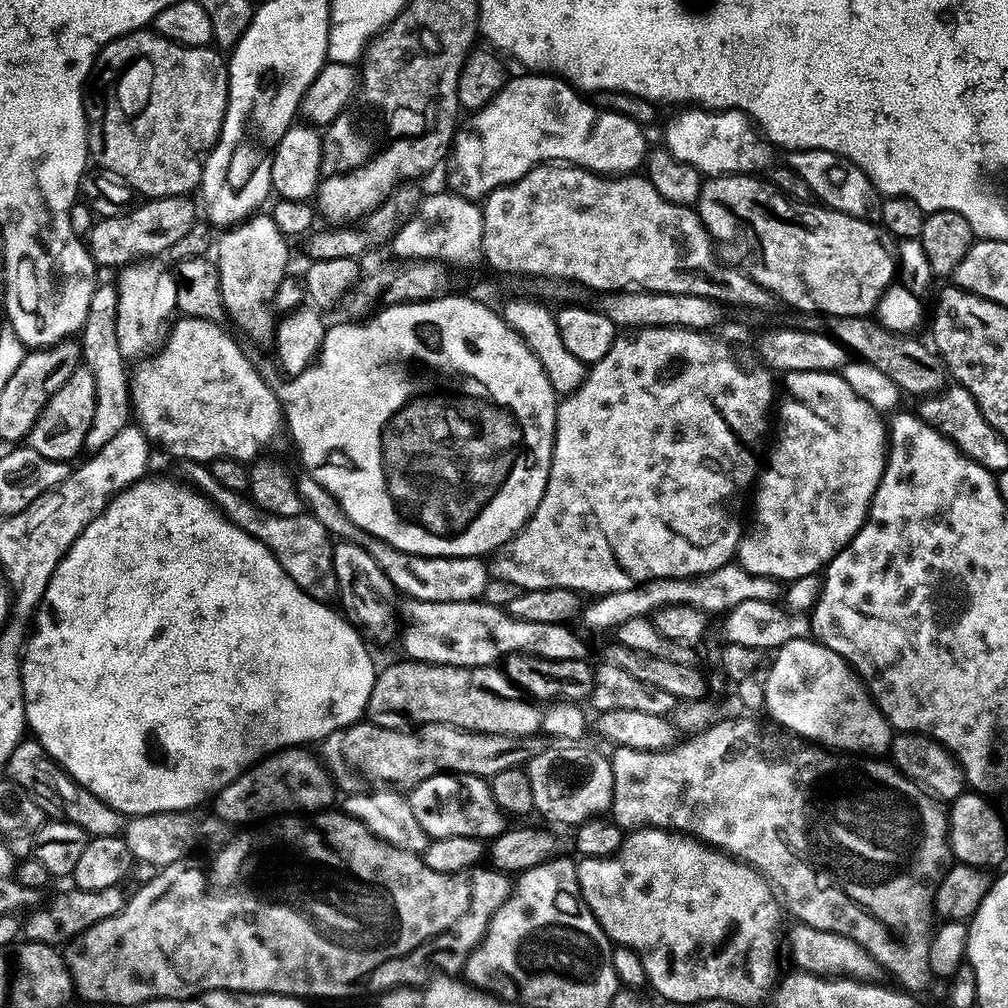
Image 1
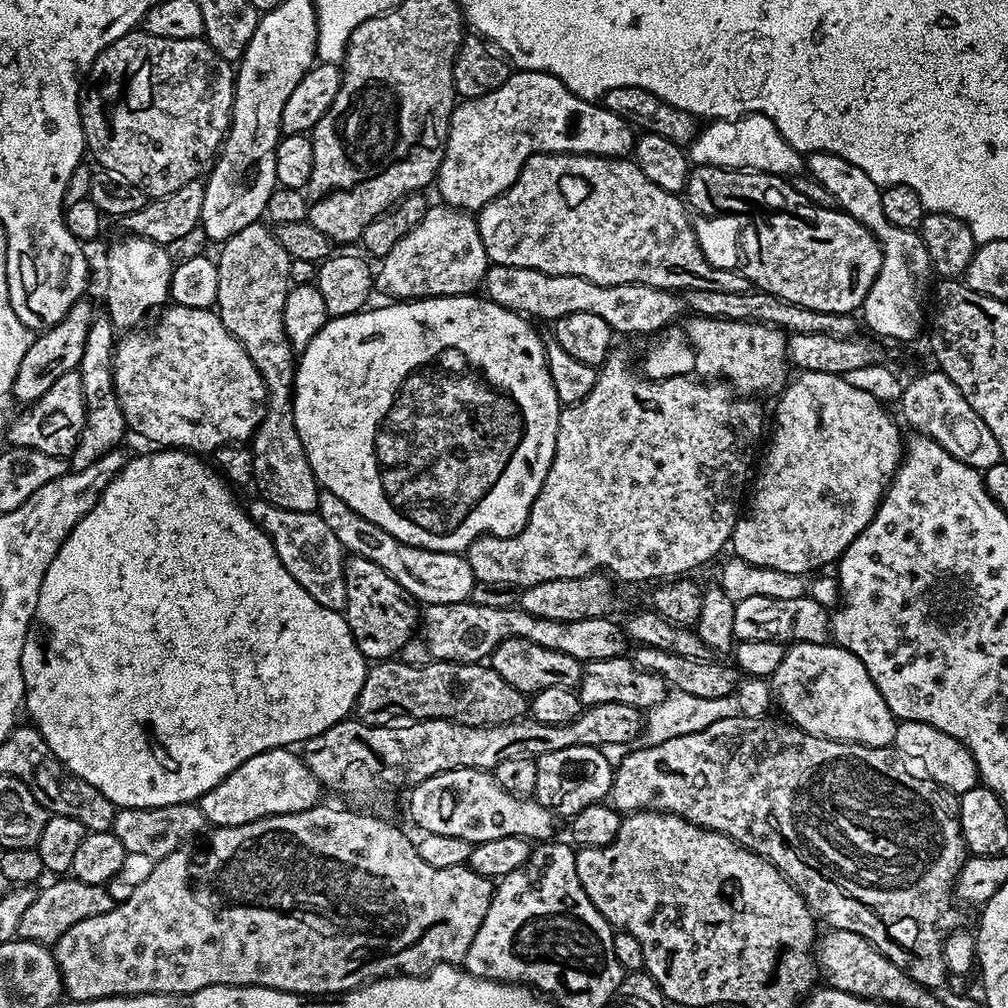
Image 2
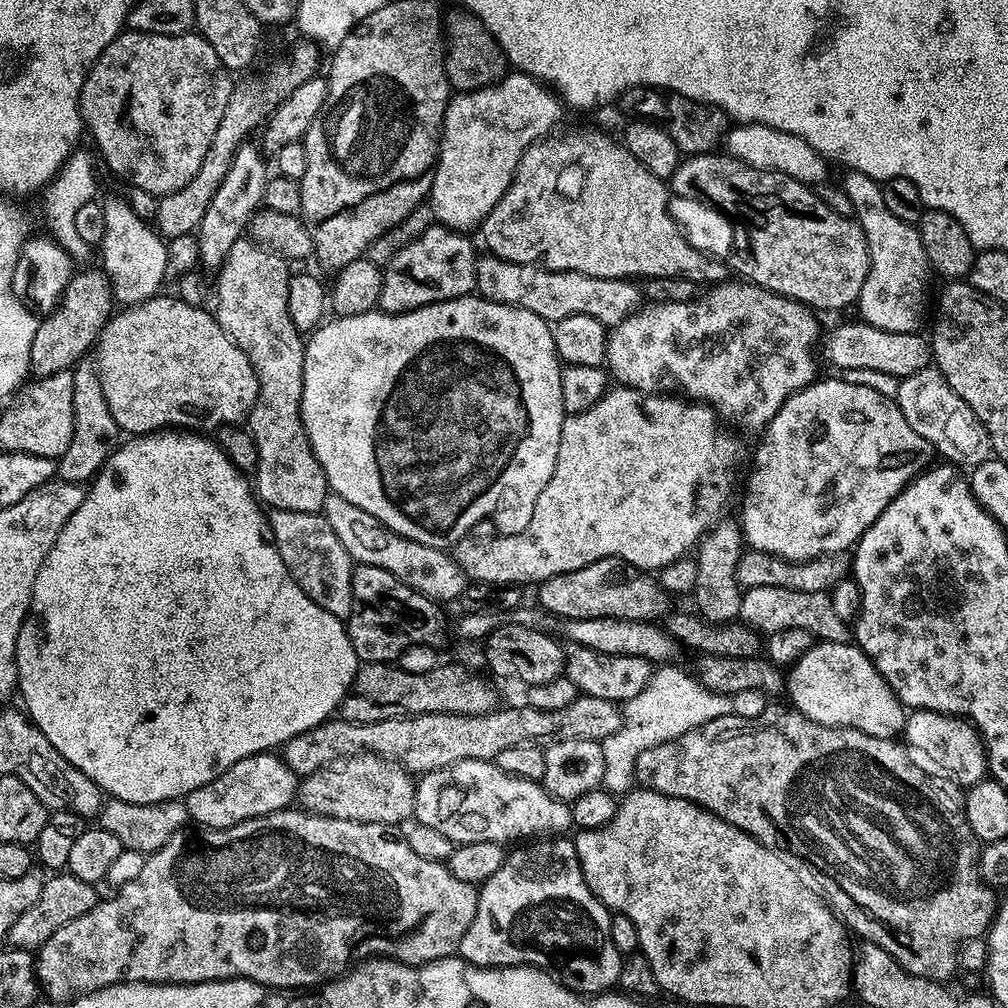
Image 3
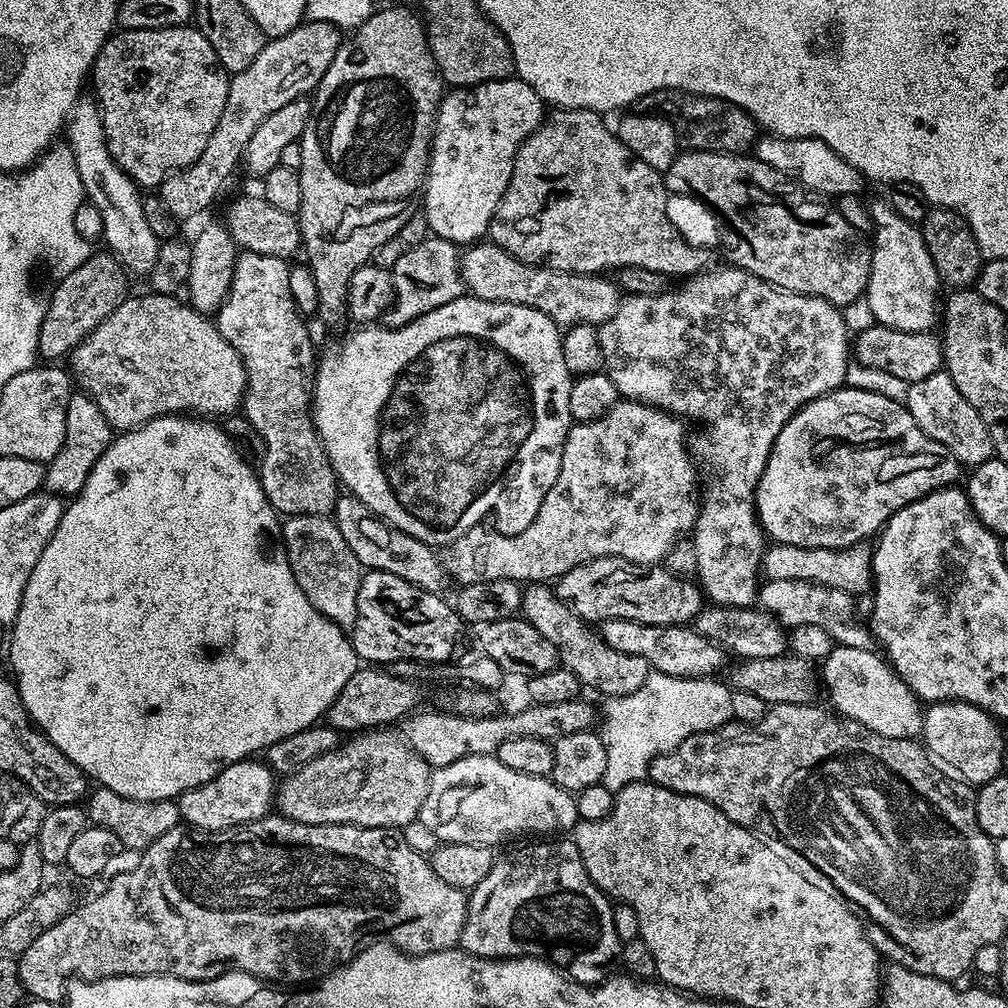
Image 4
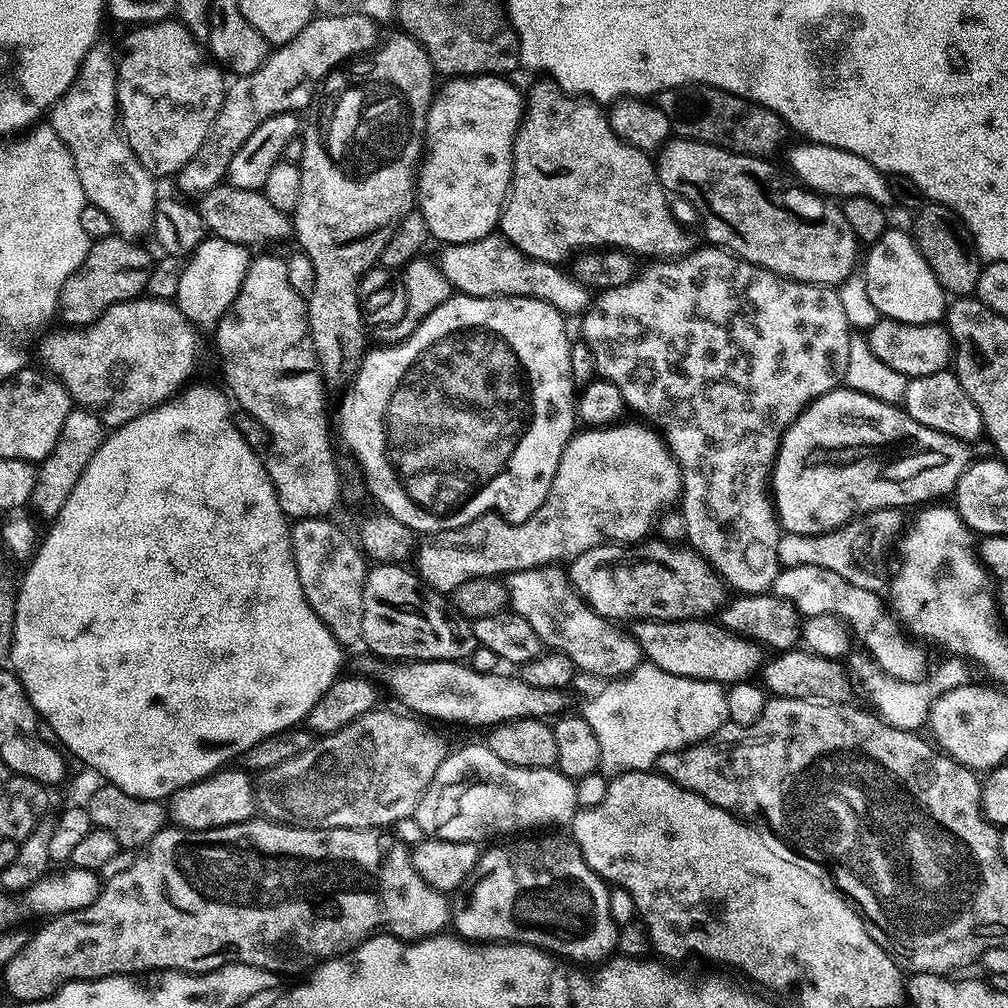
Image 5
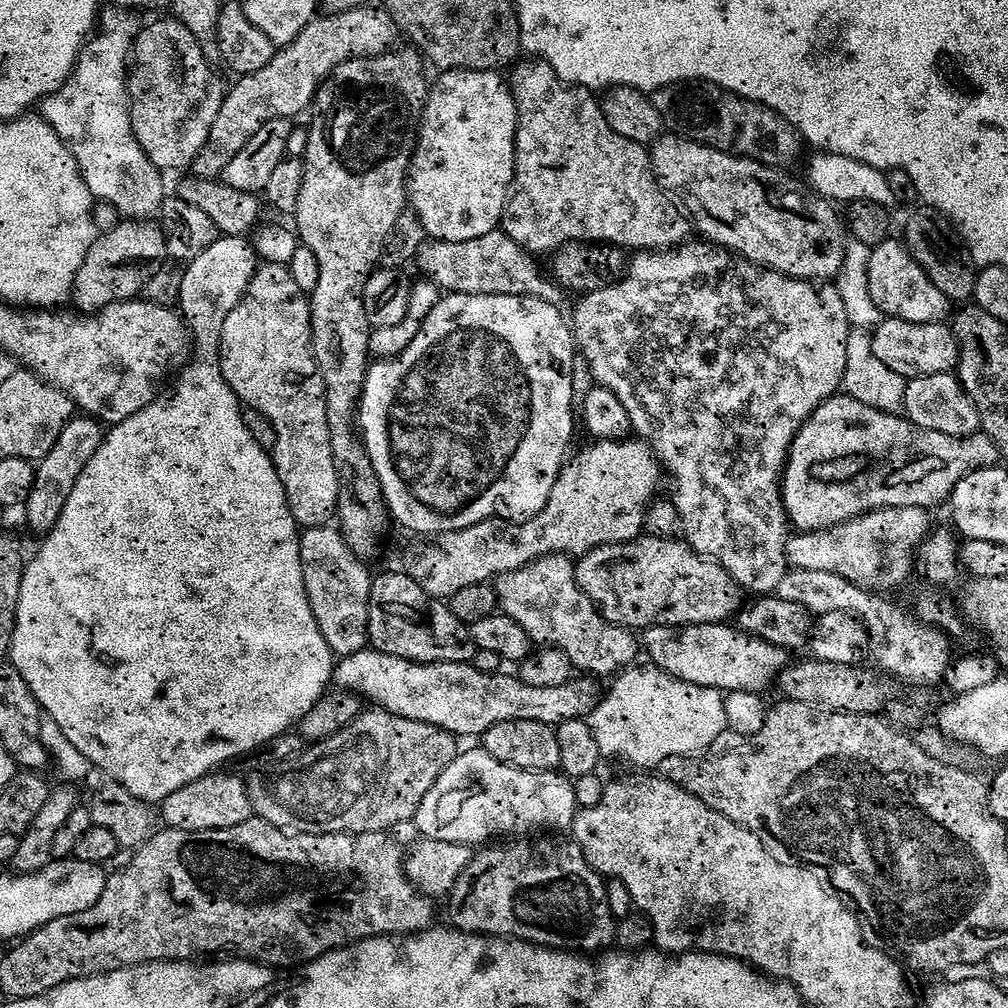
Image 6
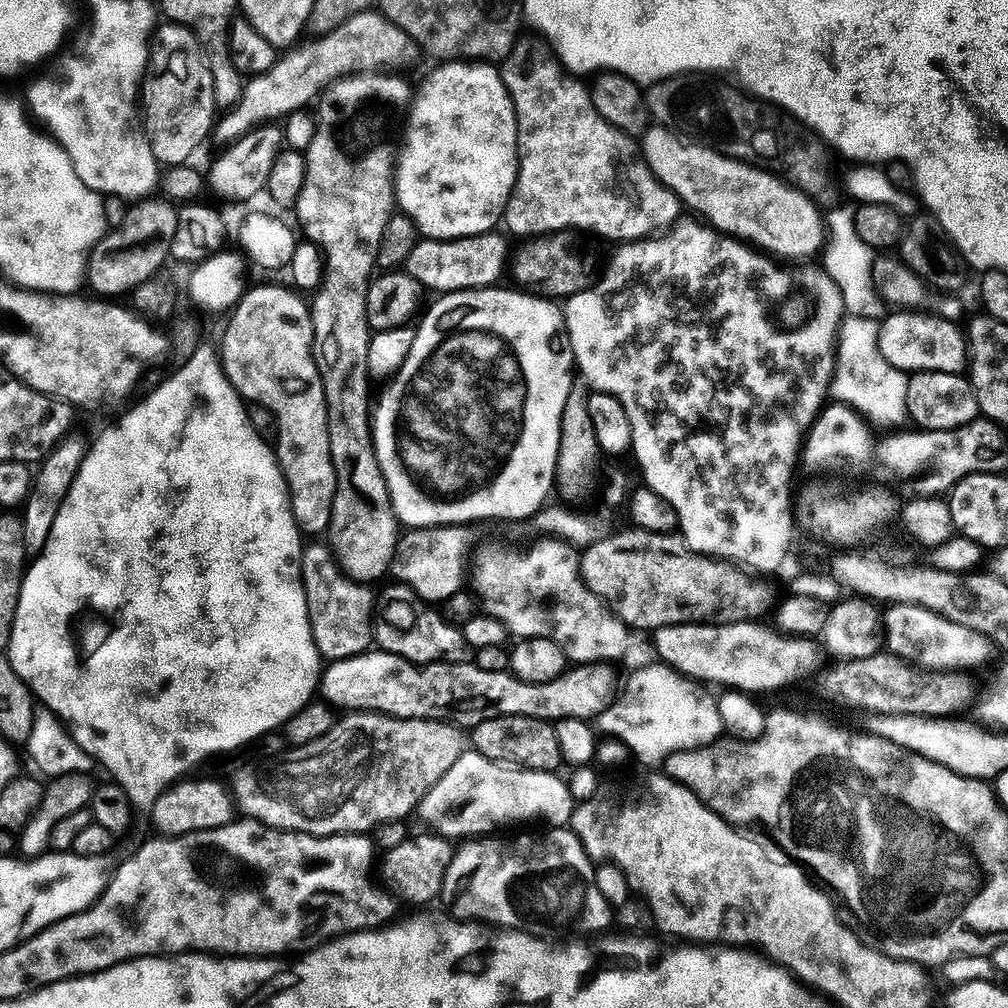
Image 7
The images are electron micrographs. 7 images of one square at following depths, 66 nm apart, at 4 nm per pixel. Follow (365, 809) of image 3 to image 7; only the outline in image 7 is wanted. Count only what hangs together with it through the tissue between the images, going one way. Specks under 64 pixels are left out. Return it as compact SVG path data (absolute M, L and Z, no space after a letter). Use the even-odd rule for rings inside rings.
M354 712L347 714L335 721L322 738L314 738L314 742L309 744L297 744L289 747L285 756L280 756L277 760L268 760L265 764L244 764L232 776L230 783L230 795L234 801L235 807L240 808L245 817L258 820L261 824L268 824L271 828L279 828L285 832L308 832L312 836L338 836L341 834L368 834L380 827L381 824L390 823L391 820L404 820L408 815L413 815L414 809L419 805L420 799L433 788L458 762L458 758L466 751L466 732L463 727L447 720L419 720L418 718L398 718L397 716L386 716L383 712Z

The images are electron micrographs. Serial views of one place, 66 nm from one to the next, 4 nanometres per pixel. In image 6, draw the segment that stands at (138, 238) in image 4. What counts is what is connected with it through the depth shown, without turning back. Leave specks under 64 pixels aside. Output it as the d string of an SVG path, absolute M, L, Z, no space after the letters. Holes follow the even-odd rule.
M108 6L105 12L103 9L98 20L98 31L83 45L82 59L73 67L69 79L65 80L59 88L49 91L44 96L45 100L41 102L39 111L42 113L42 119L67 144L72 156L76 159L80 176L84 179L85 186L92 191L93 197L97 201L109 200L107 203L111 207L117 208L121 217L144 218L152 214L156 207L161 207L166 194L164 194L164 184L160 181L161 169L155 168L150 162L150 158L146 158L132 129L128 78L130 57L134 52L138 23L136 24L136 20L131 14L133 14L131 11L121 10L115 6Z

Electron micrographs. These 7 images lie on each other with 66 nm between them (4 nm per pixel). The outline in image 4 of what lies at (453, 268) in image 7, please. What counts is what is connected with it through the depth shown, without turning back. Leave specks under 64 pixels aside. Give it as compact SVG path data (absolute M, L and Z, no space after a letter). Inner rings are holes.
M491 242L473 243L460 257L460 272L467 291L478 297L479 300L510 302L518 306L530 306L534 310L542 310L542 314L546 314L557 326L570 324L594 324L599 326L605 324L620 309L622 299L620 288L611 279L608 281L609 277L607 275L586 272L559 272L538 264L527 264L518 258L514 258L514 254L502 250Z

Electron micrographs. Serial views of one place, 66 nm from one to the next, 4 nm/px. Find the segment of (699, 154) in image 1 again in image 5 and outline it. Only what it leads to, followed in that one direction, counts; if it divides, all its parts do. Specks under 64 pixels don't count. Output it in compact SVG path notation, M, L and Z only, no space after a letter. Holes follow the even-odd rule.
M799 142L788 152L788 164L792 172L797 176L799 183L805 189L811 190L825 198L870 198L874 202L885 206L893 203L888 185L889 177L885 173L866 162L858 154L850 154L841 148L835 148L829 144L813 144L811 142Z

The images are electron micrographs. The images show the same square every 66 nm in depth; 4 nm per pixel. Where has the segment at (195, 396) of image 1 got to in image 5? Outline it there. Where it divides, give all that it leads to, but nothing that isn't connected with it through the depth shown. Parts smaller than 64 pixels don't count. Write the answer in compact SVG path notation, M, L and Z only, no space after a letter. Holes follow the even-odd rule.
M137 298L135 300L127 300L121 304L115 304L106 309L100 315L98 320L93 324L83 326L68 326L63 329L65 332L52 332L40 344L40 360L45 369L56 379L64 383L64 388L72 395L73 401L79 407L89 409L99 415L100 421L109 429L115 430L121 428L126 422L130 422L134 418L138 418L142 414L146 414L152 408L158 407L159 404L167 404L173 396L177 395L193 379L192 375L196 372L196 363L200 360L200 336L196 325L184 317L182 310L176 307L171 299L153 299L153 298Z

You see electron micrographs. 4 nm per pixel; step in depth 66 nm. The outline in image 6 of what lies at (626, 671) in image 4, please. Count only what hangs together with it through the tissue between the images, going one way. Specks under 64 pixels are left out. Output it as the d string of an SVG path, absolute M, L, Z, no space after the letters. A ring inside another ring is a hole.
M547 554L537 556L528 564L523 564L511 572L501 572L495 577L494 589L498 608L503 615L508 616L514 622L526 630L529 641L540 646L549 648L560 648L570 658L573 669L585 668L585 673L612 672L616 674L625 666L631 665L638 652L638 640L636 640L629 629L612 624L600 613L596 603L590 599L578 586L576 581L576 570L573 561L564 554Z

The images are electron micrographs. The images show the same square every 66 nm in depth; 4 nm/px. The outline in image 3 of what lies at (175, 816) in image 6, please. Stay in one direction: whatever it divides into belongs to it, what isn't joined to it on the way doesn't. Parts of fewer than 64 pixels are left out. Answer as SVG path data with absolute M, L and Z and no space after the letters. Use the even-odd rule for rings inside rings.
M259 752L250 758L242 758L242 762L234 762L230 770L226 770L218 778L206 782L206 786L198 786L189 796L183 797L188 811L189 821L193 825L205 828L229 828L238 826L250 818L269 816L271 812L280 812L289 807L298 796L298 777L286 766L286 762L272 752Z

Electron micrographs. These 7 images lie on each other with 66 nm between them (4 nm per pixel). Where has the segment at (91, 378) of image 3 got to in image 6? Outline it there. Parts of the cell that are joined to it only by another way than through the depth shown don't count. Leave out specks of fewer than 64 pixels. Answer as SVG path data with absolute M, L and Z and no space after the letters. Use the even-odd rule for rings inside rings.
M73 415L66 422L58 442L54 442L54 446L50 446L50 450L35 465L34 482L30 486L30 494L24 499L22 511L28 519L29 530L36 538L43 537L52 529L54 522L58 522L58 514L62 514L62 506L66 506L66 498L70 498L70 490L74 482L78 482L78 474L82 474L86 462L90 462L101 439L101 425L93 417Z

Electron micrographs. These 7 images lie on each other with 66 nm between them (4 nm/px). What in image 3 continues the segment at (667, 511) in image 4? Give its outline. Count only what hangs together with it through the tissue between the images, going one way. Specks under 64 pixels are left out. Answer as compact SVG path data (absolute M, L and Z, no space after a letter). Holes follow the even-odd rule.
M623 386L609 387L604 397L594 406L590 406L590 410L569 415L565 419L560 435L554 474L534 506L530 526L526 526L526 530L513 536L503 534L484 537L476 536L477 534L463 536L454 545L454 555L458 566L464 571L465 577L469 581L478 584L510 584L513 586L533 584L533 586L539 586L545 580L554 578L558 574L570 574L574 570L582 570L582 566L590 566L599 560L615 558L644 574L652 574L676 561L683 561L689 555L687 552L691 548L693 551L723 517L720 515L723 514L724 507L728 504L728 495L731 494L732 487L736 484L736 471L739 470L740 463L744 460L743 442L738 437L731 436L723 426L725 427L721 417L707 404L689 402L676 394L649 394Z

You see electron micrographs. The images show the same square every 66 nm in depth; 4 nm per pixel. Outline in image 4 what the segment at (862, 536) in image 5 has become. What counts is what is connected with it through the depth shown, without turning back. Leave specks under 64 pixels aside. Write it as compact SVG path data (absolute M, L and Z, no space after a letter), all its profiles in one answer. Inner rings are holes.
M868 542L851 544L848 548L799 548L785 544L765 547L762 572L768 580L794 582L804 580L807 584L821 584L838 589L839 592L867 593L872 587L872 549Z

